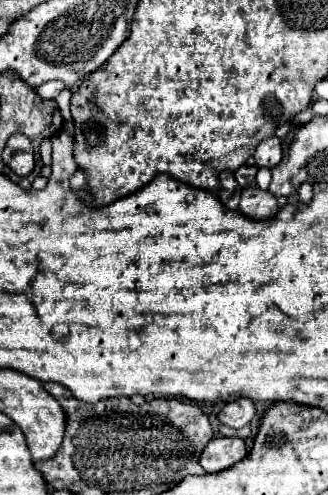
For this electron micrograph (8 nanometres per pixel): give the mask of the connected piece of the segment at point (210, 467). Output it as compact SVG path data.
M214 438L208 442L200 456L200 464L206 472L220 472L230 468L232 464L240 462L248 454L244 440L240 438Z

